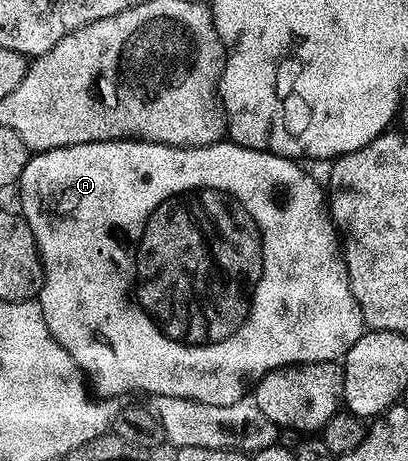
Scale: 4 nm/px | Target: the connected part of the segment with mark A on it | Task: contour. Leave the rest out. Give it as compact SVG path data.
M112 139L102 143L71 145L63 149L39 151L30 158L27 169L23 169L21 174L19 184L21 206L19 206L19 211L25 216L27 225L31 227L31 233L34 234L41 258L42 285L39 292L39 306L43 313L43 321L47 325L51 337L55 337L55 341L59 341L59 345L63 345L63 349L67 349L67 353L71 353L75 365L79 365L82 375L91 384L92 390L96 394L97 391L101 395L125 395L128 391L146 391L147 394L153 395L152 397L166 395L167 397L194 399L203 405L235 405L235 401L246 398L250 394L251 388L268 371L273 371L276 367L286 367L292 363L314 363L328 359L337 361L348 353L351 345L355 345L355 341L359 341L359 337L365 334L367 328L363 313L351 293L349 274L343 254L343 243L339 238L337 228L333 226L333 216L329 214L327 195L322 184L320 187L301 167L304 166L300 162L284 159L282 155L272 155L269 151L247 149L232 141L222 141L206 147L168 147L162 143L143 143L139 139Z

